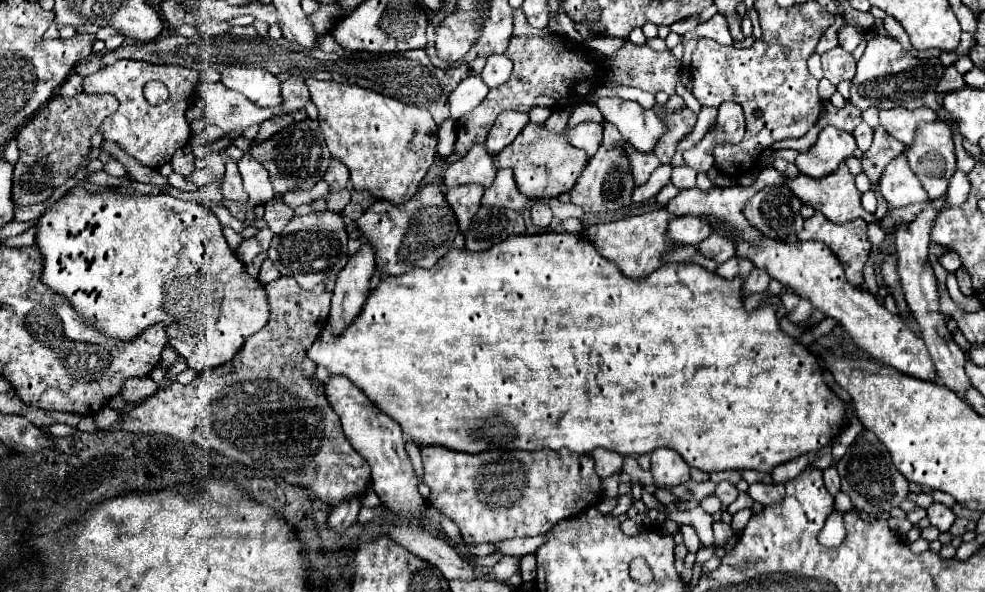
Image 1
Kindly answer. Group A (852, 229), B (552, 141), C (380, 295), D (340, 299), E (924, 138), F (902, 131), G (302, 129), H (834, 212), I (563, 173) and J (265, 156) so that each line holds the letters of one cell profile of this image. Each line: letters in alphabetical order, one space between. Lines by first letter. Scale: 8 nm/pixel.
A
B I
C
D
E
F
G J
H

